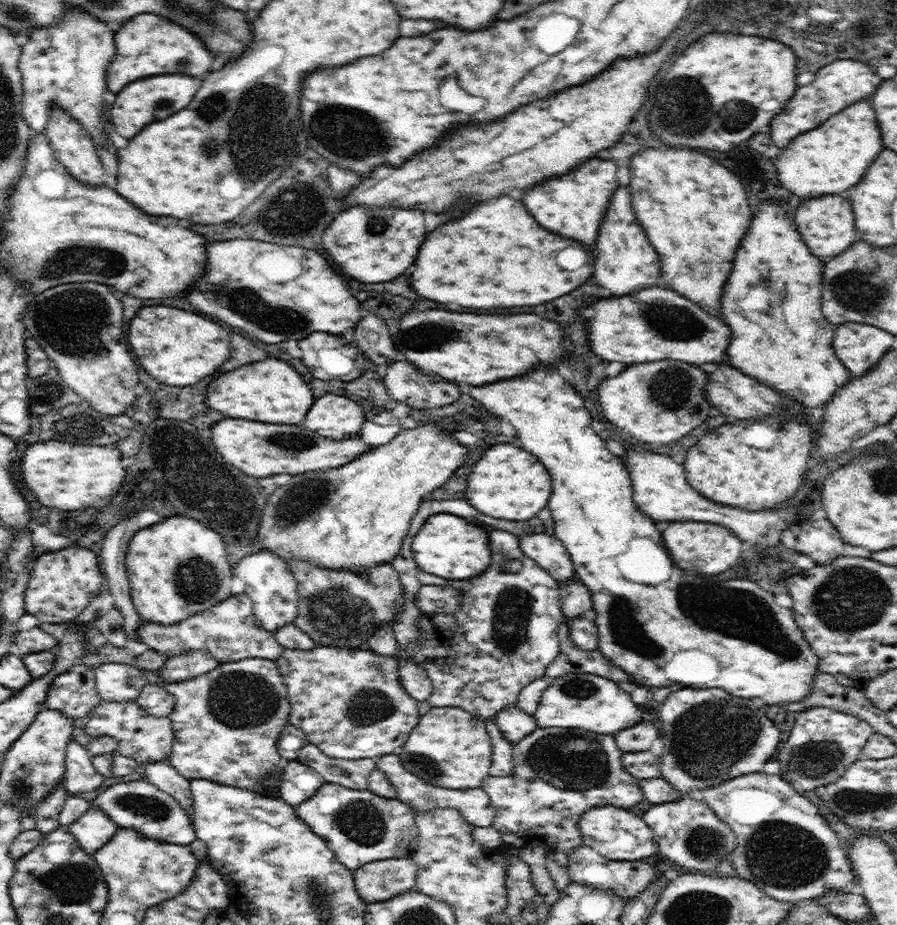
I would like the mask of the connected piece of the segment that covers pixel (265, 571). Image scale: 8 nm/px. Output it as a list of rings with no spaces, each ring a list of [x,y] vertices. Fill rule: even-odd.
[[[260,549],[235,563],[234,574],[245,582],[245,592],[252,599],[257,623],[272,632],[293,623],[298,614],[299,594],[289,563],[270,549]]]

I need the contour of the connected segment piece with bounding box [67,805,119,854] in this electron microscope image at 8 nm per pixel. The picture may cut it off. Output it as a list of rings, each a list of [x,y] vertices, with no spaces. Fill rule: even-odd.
[[[96,805],[91,807],[78,820],[69,824],[67,828],[76,842],[88,854],[92,854],[103,844],[109,842],[110,837],[119,829],[119,826]]]

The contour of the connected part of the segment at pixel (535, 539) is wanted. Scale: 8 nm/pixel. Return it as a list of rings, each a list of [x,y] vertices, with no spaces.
[[[524,534],[520,536],[520,548],[560,583],[576,575],[569,552],[554,535]]]

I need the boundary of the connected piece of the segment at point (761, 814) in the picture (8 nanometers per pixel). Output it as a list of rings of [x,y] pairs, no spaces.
[[[761,770],[750,772],[750,775],[741,775],[702,791],[702,800],[734,831],[737,845],[731,854],[731,865],[737,876],[756,884],[768,896],[800,905],[812,902],[813,898],[827,894],[829,890],[844,892],[849,887],[857,889],[857,876],[851,861],[838,835],[820,814],[817,803],[799,793],[781,776],[764,774]]]

